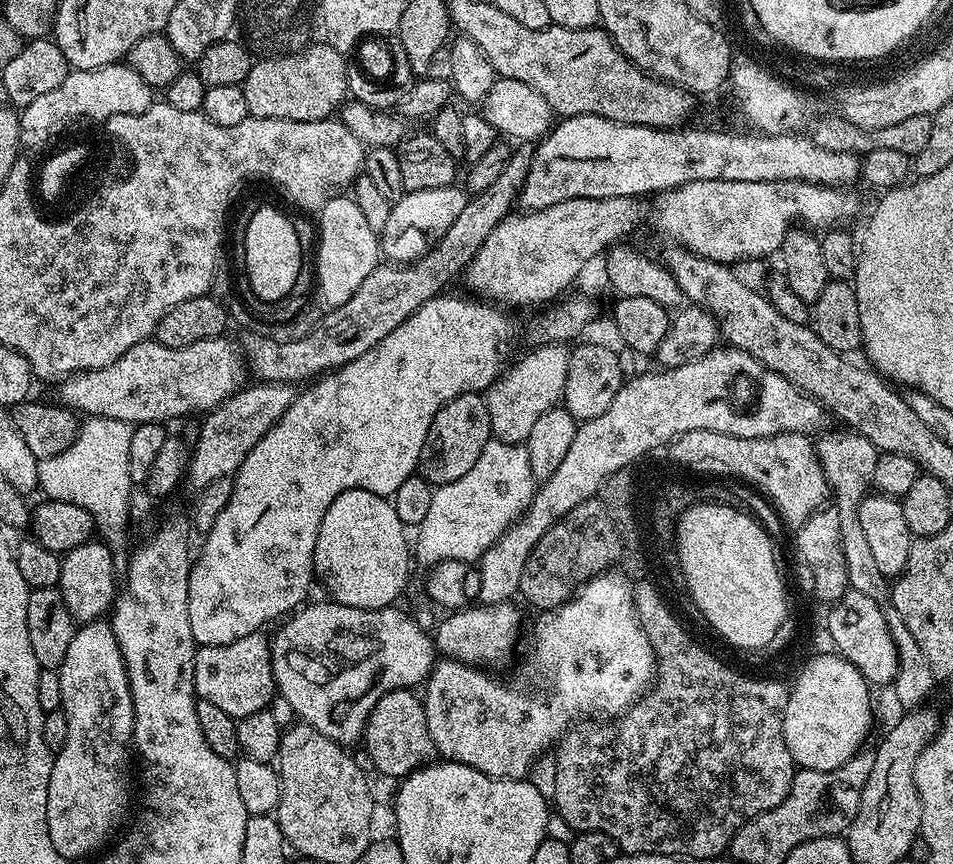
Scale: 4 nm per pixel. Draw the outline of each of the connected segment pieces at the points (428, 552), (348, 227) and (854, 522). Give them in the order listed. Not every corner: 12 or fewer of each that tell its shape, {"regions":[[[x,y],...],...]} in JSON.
{"regions":[[[495,438],[433,491],[415,559],[479,561],[528,509],[524,444]],[[351,195],[319,209],[314,284],[342,306],[381,263]],[[851,430],[814,447],[838,514],[848,585],[891,599],[858,517],[881,453]]]}

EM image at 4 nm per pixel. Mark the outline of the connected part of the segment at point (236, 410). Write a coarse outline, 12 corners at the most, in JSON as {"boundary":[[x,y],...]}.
{"boundary":[[250,384],[203,417],[192,490],[235,477],[296,401],[291,384]]}

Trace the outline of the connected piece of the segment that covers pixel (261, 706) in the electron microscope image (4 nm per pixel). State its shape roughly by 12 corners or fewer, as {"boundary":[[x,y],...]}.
{"boundary":[[269,637],[197,647],[199,699],[239,718],[277,695]]}

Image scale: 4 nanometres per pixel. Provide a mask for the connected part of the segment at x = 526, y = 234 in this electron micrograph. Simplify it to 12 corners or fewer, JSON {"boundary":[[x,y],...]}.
{"boundary":[[638,196],[510,214],[462,276],[547,305],[639,226]]}

